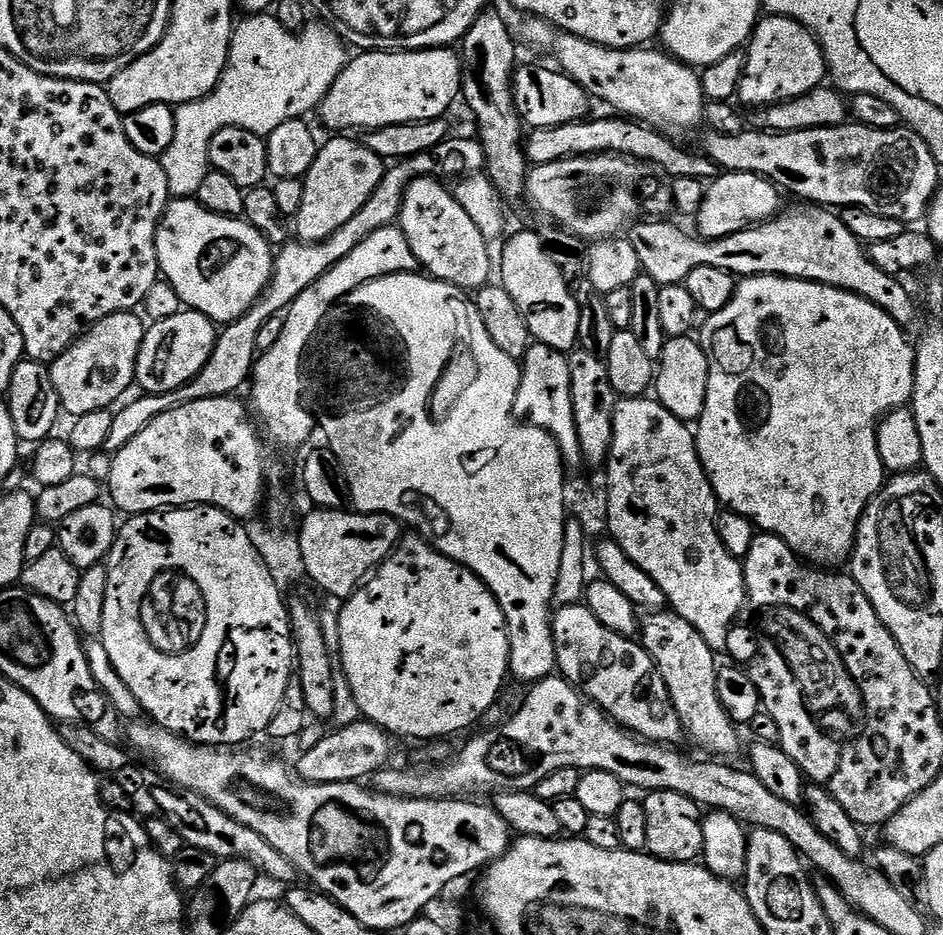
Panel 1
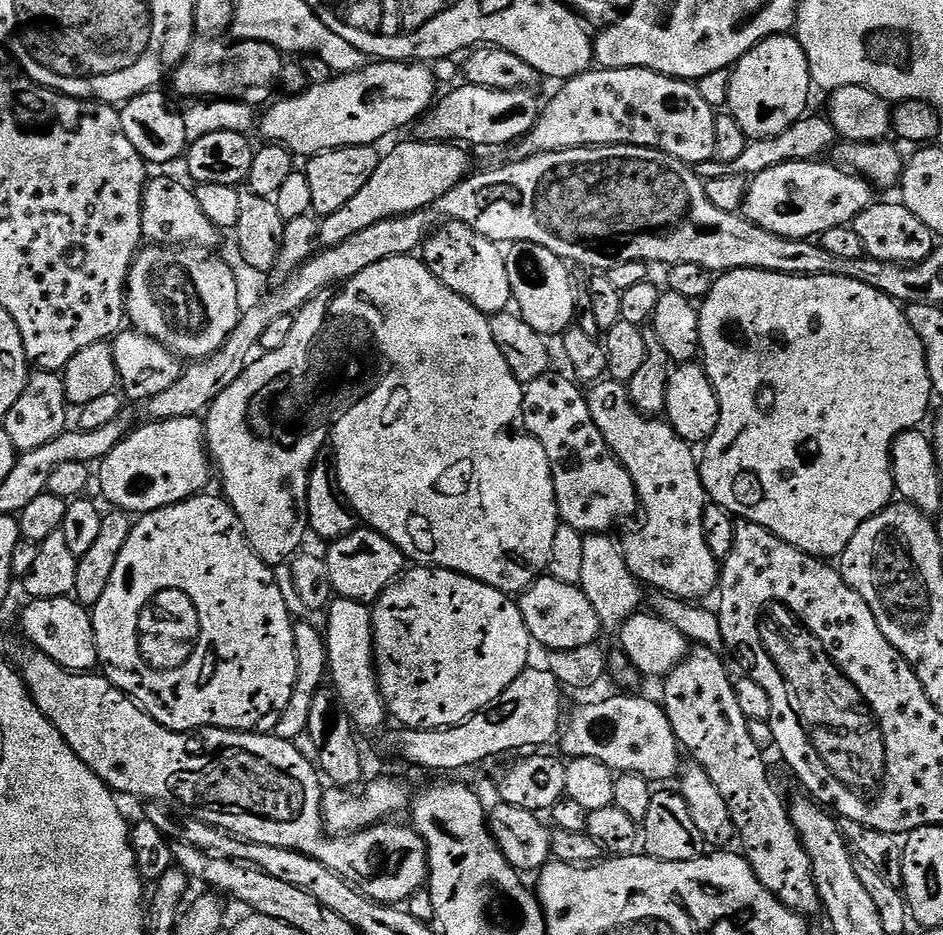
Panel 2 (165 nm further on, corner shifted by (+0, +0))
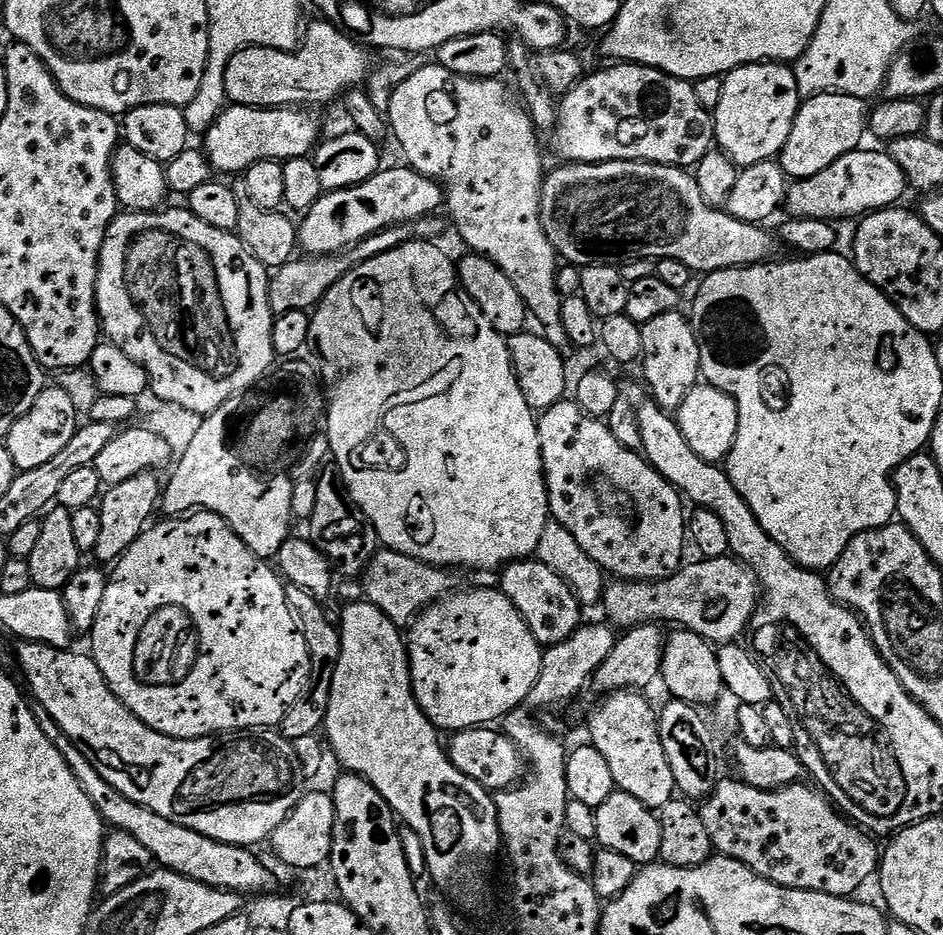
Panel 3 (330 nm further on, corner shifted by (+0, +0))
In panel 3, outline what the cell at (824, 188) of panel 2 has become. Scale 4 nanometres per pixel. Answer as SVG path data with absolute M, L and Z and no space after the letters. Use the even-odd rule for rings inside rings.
M857 150L838 158L834 166L826 166L822 174L814 174L814 178L806 178L789 183L786 208L793 217L805 216L841 222L851 216L863 218L870 212L878 212L882 208L890 208L901 203L900 200L910 192L908 175L894 162L887 151L864 152Z

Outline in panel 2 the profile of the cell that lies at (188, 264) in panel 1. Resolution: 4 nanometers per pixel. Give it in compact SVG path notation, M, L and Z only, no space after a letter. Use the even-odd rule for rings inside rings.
M156 175L145 184L142 206L144 240L156 246L199 246L205 250L215 249L218 229L210 222L210 218L206 218L206 214L202 214L202 206L198 206L195 191L187 183L184 184L179 184L168 176Z

